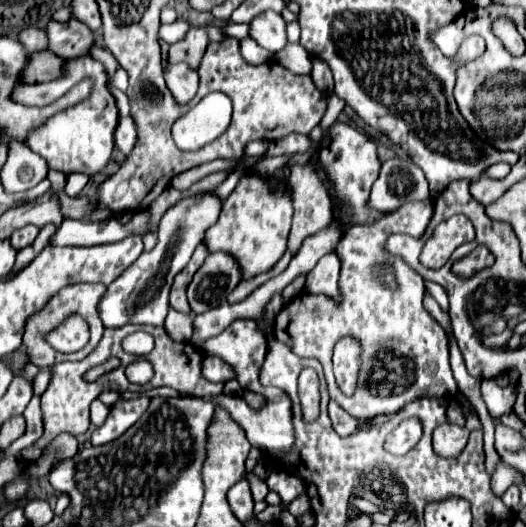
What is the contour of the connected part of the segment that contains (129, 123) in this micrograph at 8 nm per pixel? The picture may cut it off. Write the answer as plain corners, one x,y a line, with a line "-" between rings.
119,117
114,134
115,146
127,156
138,139
137,127
131,117

